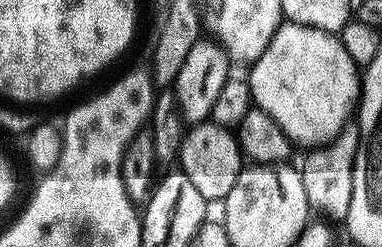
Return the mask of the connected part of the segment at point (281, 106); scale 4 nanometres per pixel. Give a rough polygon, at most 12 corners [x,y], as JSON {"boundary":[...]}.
{"boundary":[[284,23],[250,69],[296,146],[326,144],[361,77],[336,34]]}

